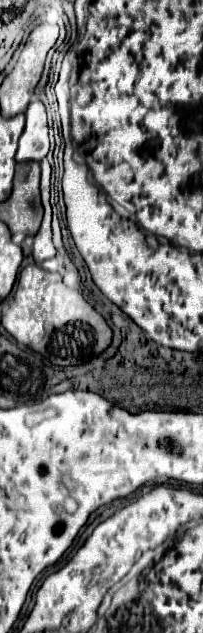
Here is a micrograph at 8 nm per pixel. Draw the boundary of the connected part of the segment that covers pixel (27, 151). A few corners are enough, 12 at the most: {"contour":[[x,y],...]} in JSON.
{"contour":[[34,99],[16,161],[42,161],[48,153],[48,115]]}

